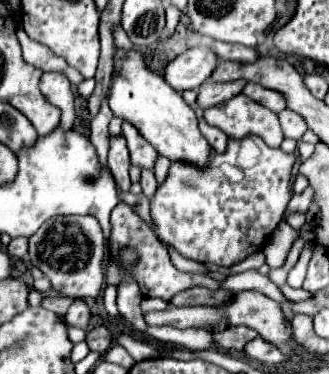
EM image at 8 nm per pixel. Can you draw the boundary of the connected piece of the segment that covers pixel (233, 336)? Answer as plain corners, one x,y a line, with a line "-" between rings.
235,326
235,328
227,328
221,334
213,334
213,340
219,348
237,350
237,352
241,352
245,348
245,344
253,338
257,338
257,332
251,328
245,328
245,326

